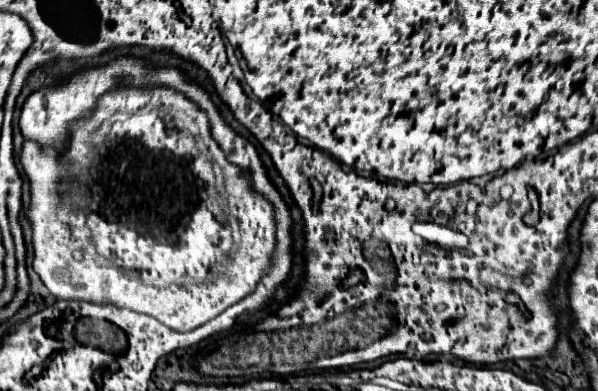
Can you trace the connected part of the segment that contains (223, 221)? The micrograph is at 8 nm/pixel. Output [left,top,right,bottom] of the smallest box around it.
[20,79,276,331]

